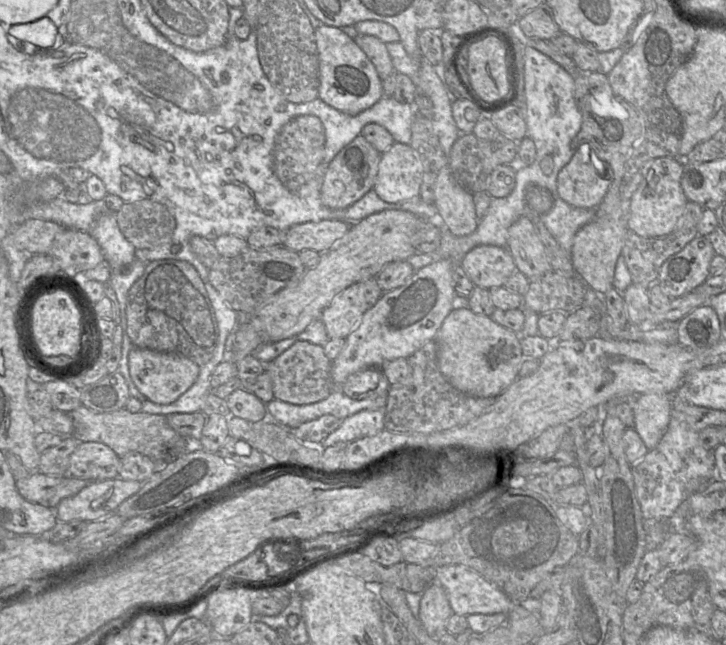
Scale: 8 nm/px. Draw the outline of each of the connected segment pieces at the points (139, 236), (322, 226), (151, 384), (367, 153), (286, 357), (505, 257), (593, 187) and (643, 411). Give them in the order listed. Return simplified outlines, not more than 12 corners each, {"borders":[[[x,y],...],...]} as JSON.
{"borders":[[[150,200],[124,203],[115,216],[136,250],[167,244],[169,210]],[[341,220],[296,224],[283,246],[323,253],[347,233]],[[132,347],[130,376],[150,401],[168,405],[200,367],[173,353]],[[361,134],[331,160],[323,205],[344,209],[373,189],[381,153]],[[296,341],[265,365],[274,399],[327,398],[332,361],[323,346]],[[480,245],[460,266],[480,288],[504,287],[517,270],[507,247]],[[590,151],[558,173],[557,192],[574,208],[597,208],[613,179]],[[642,394],[633,429],[648,451],[671,419],[671,395]]]}

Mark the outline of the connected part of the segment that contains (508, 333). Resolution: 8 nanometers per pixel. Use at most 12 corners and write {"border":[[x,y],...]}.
{"border":[[470,308],[433,339],[441,374],[474,397],[519,378],[521,336]]}

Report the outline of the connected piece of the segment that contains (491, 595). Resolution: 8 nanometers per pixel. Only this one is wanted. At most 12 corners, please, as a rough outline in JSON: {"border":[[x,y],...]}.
{"border":[[464,565],[437,569],[453,614],[509,614],[515,604]]}

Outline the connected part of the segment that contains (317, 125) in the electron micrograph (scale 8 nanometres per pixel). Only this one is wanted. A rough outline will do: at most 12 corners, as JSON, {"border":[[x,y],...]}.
{"border":[[316,116],[280,129],[273,171],[297,191],[324,157],[325,130]]}

